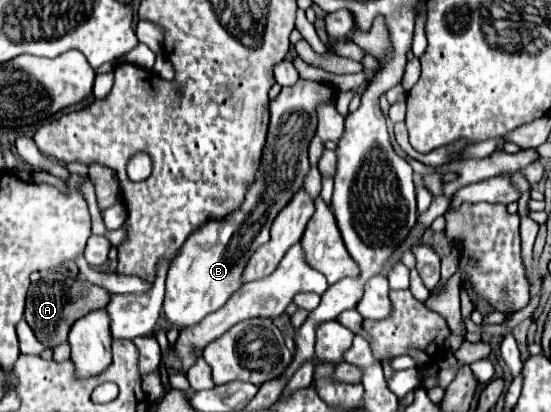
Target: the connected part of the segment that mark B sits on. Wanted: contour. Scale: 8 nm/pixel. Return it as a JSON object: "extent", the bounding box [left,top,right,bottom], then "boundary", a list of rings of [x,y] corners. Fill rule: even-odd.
{"extent":[164,79,336,327],"boundary":[[[300,79],[292,87],[284,87],[280,95],[270,101],[270,123],[266,135],[266,147],[254,181],[248,185],[242,207],[230,217],[220,221],[206,221],[198,227],[186,243],[174,255],[168,277],[164,313],[172,325],[190,327],[198,325],[208,313],[220,309],[234,291],[242,287],[242,269],[250,255],[270,239],[270,225],[296,191],[302,189],[304,177],[310,169],[308,147],[318,125],[318,103],[334,103],[336,89],[330,83]]]}

